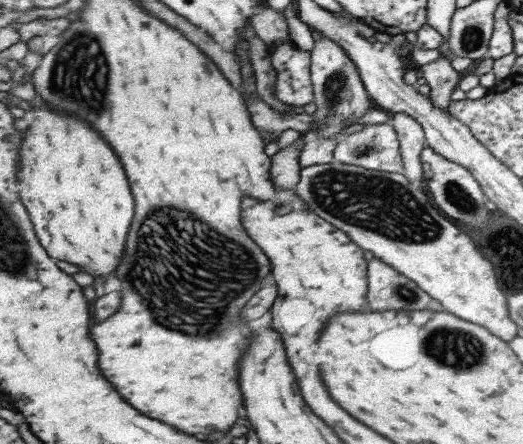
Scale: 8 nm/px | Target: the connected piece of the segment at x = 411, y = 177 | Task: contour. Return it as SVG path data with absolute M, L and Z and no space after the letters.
M401 112L394 113L392 121L403 165L401 174L419 188L424 182L421 161L424 133L417 122Z

